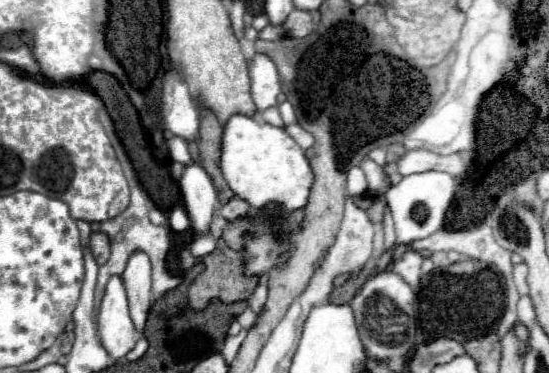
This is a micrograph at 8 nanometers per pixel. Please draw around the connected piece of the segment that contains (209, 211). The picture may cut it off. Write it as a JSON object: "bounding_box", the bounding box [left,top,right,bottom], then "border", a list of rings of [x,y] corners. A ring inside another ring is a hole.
{"bounding_box":[179,162,219,236],"border":[[[193,162],[191,166],[185,166],[183,178],[179,184],[181,184],[183,200],[185,200],[185,210],[191,220],[191,228],[197,230],[199,236],[209,234],[213,214],[219,204],[217,190],[209,174],[199,164]]]}

